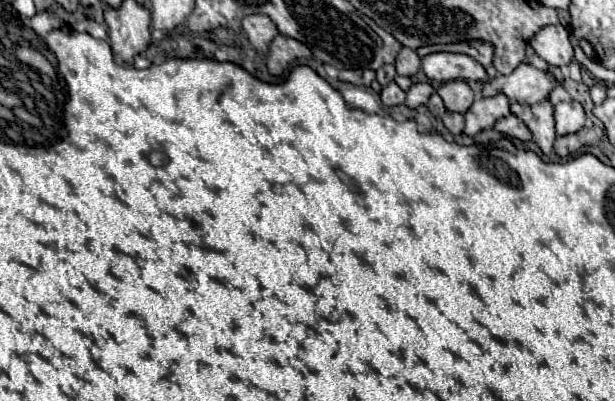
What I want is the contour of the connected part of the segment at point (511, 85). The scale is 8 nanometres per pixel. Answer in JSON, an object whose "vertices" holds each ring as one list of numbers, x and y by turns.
{"vertices":[[521,63,513,73,499,75,499,77,491,79,485,85,483,95,505,93,511,101,537,105,541,101,547,101,557,85,559,83,557,83,557,77,553,73]]}

